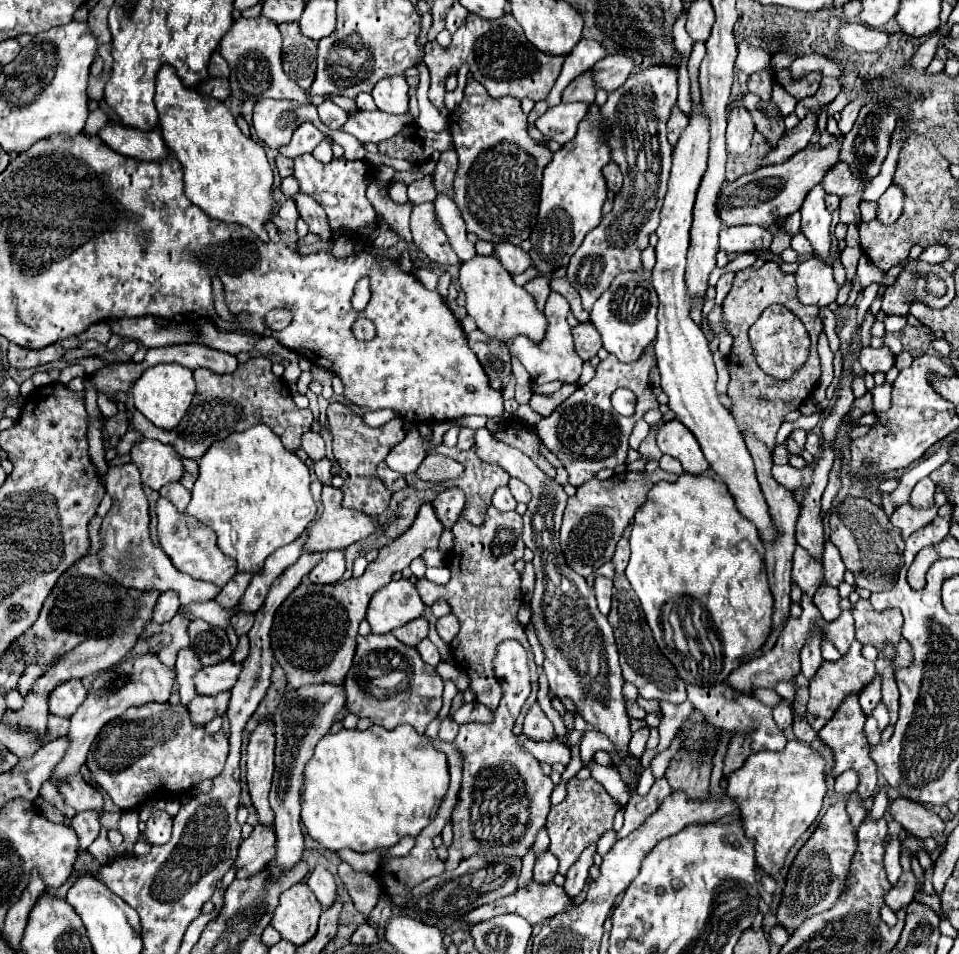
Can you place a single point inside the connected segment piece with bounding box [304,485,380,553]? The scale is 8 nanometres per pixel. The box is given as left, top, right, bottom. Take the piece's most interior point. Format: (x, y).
(338, 527)

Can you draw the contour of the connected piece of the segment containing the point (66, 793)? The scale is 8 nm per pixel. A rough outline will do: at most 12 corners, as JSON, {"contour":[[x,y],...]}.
{"contour":[[80,773],[58,791],[76,811],[102,813],[104,797]]}

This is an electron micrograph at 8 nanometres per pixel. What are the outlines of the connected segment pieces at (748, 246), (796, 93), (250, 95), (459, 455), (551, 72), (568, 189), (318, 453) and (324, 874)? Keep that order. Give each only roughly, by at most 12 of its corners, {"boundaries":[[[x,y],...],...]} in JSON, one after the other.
{"boundaries":[[[760,225],[720,229],[720,249],[768,249],[772,233]],[[789,69],[776,79],[794,99],[802,101],[818,91],[822,75],[810,73],[793,80]],[[234,21],[222,37],[232,97],[310,103],[282,71],[278,25]],[[440,445],[434,451],[466,467],[452,485],[464,491],[462,517],[482,525],[496,487],[510,478],[474,449]],[[512,15],[468,21],[424,47],[428,99],[464,63],[492,97],[544,101],[564,57],[540,53]],[[598,105],[544,169],[530,257],[568,267],[606,201]],[[308,431],[302,437],[302,449],[312,461],[324,457],[324,439]],[[318,865],[308,877],[322,909],[334,905],[336,883],[328,869]]]}

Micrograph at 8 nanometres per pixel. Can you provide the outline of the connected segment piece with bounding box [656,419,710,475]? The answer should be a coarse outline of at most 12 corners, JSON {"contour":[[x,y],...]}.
{"contour":[[678,419],[658,429],[662,453],[682,463],[684,473],[710,467],[696,437]]}

